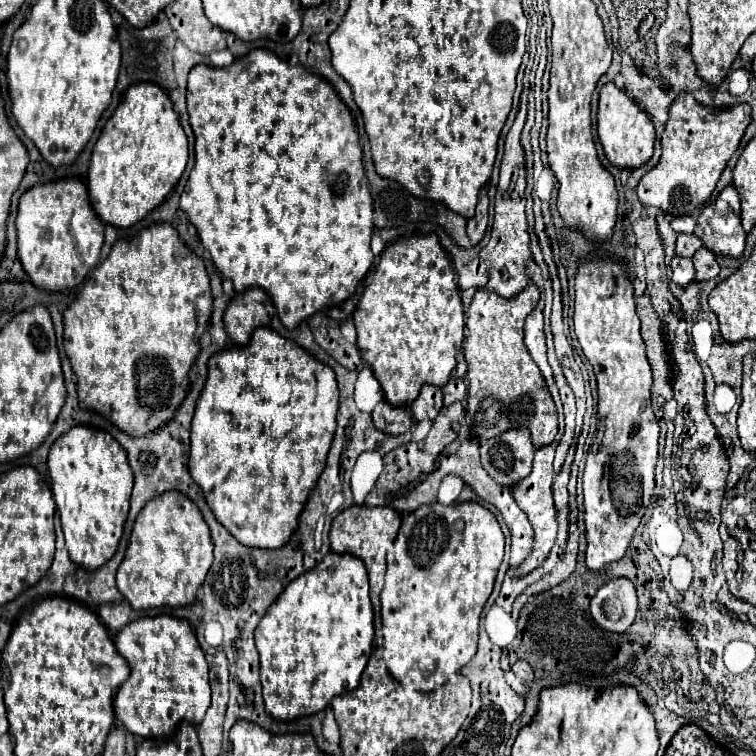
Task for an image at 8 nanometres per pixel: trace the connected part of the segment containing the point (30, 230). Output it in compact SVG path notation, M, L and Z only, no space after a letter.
M62 179L28 189L20 197L16 231L20 263L38 289L64 291L82 285L100 261L104 223L92 211L88 189L80 179Z

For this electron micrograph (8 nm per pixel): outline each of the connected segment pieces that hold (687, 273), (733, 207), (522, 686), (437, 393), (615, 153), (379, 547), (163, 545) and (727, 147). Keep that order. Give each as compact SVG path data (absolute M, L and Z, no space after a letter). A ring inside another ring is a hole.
M674 255L670 261L670 269L672 269L672 281L680 287L686 287L688 283L694 281L694 265L688 257L680 257Z
M728 185L714 203L708 203L700 211L694 235L716 255L742 257L746 231L740 225L740 197L732 185Z
M518 661L514 667L514 681L512 681L512 689L518 693L518 695L526 695L526 691L530 689L532 685L532 679L534 679L534 671L532 667L526 663L526 661Z
M424 385L418 399L410 405L412 417L416 421L420 421L420 419L434 421L436 415L440 413L440 409L442 409L442 391L434 385Z
M606 83L600 91L600 101L598 101L598 137L612 165L622 169L624 167L636 169L650 161L656 133L654 133L654 125L650 117L636 105L636 101L630 99L614 83Z
M352 505L338 513L332 521L330 529L330 549L332 553L338 555L356 555L366 563L368 569L368 579L370 591L372 591L372 601L378 601L378 595L382 588L382 581L386 583L386 571L388 571L388 551L394 545L396 533L400 529L402 517L390 507L366 507L366 505Z
M178 491L164 493L158 499L152 499L134 523L126 557L116 573L118 591L132 609L190 605L196 601L196 593L208 575L212 551L210 529L196 505Z
M680 93L670 105L670 119L662 133L660 163L648 171L638 185L640 201L674 217L688 215L698 205L702 207L710 199L728 159L738 149L750 121L752 109L748 103L736 103L726 109L708 109L690 93Z

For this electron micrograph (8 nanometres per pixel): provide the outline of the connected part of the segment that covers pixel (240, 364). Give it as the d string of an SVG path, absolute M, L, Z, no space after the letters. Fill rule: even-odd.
M268 327L256 329L248 345L230 347L210 359L208 379L192 419L188 465L216 519L236 541L248 547L274 549L290 539L296 531L298 515L326 465L336 431L336 413L338 383L332 369Z

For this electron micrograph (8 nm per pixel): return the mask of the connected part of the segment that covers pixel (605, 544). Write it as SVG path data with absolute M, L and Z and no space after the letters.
M580 259L576 267L576 305L574 305L574 333L576 339L594 367L598 383L598 421L604 427L604 437L594 453L586 459L584 469L584 507L586 507L586 565L596 571L604 565L624 557L632 533L638 527L650 497L654 491L654 469L658 459L658 423L650 407L650 387L652 387L652 369L644 353L644 341L640 337L640 319L636 315L634 285L628 279L626 271L612 261L604 259Z

